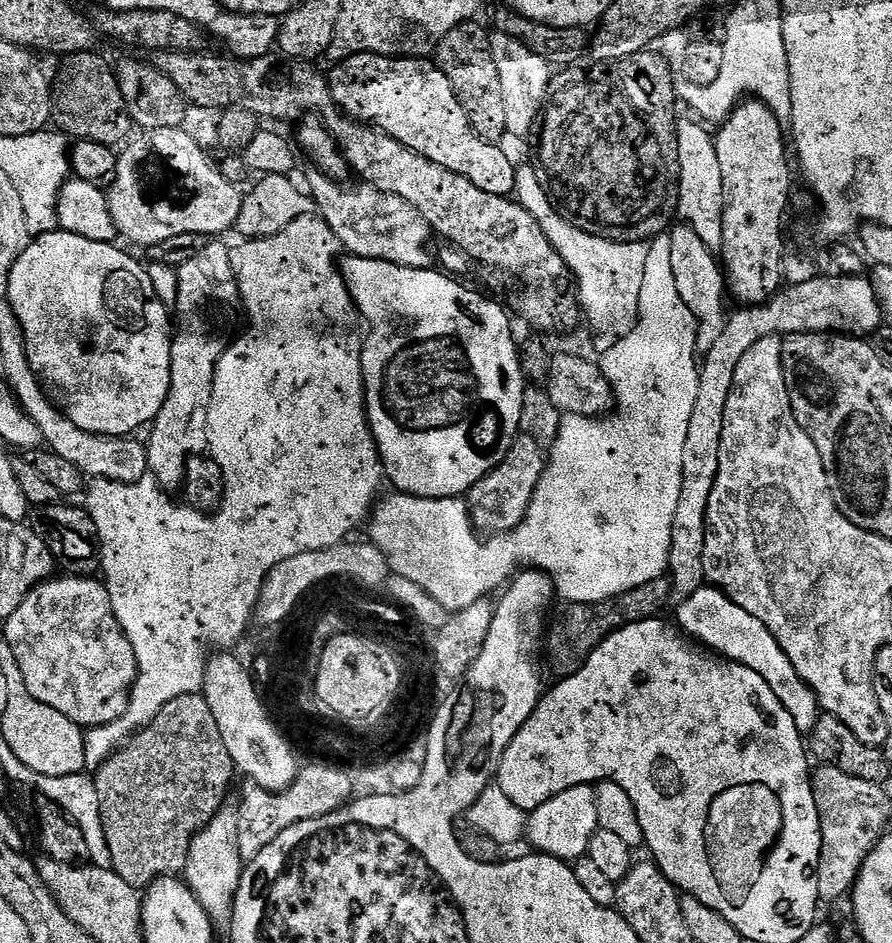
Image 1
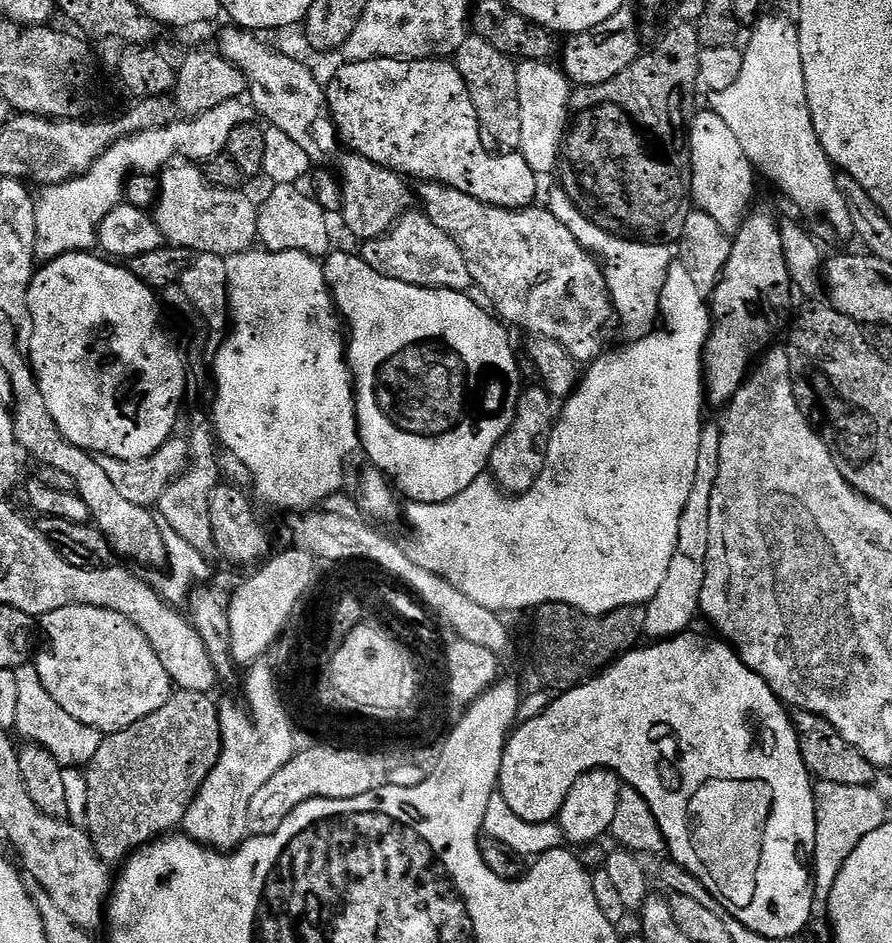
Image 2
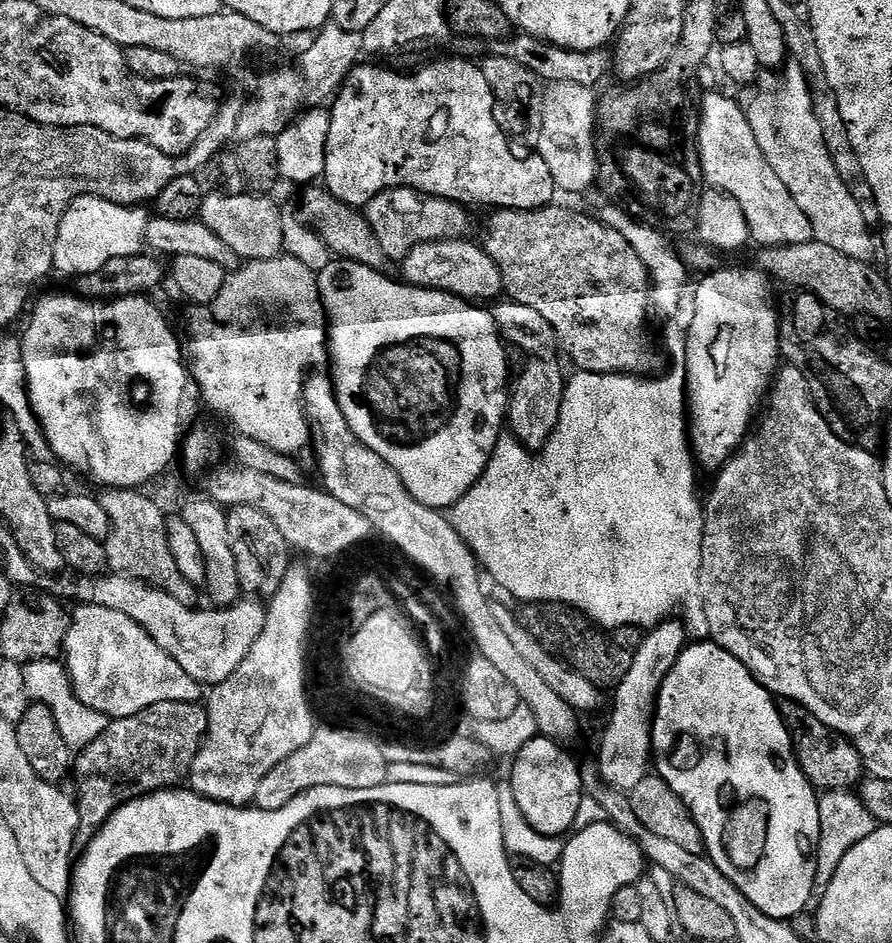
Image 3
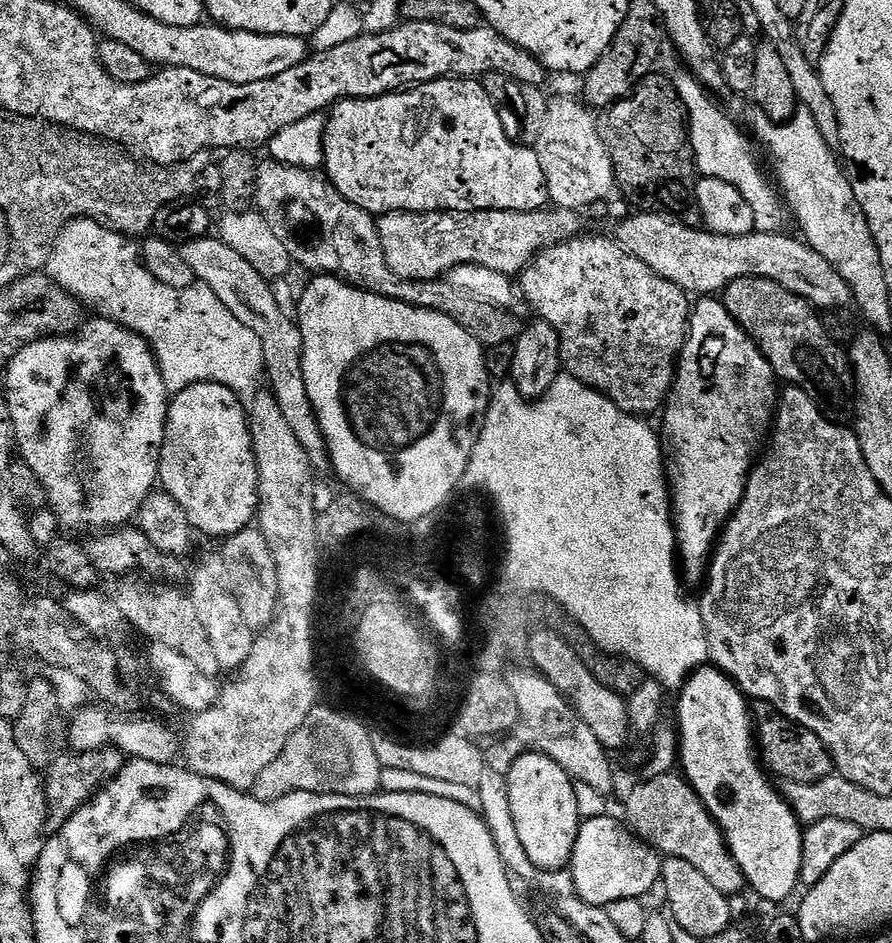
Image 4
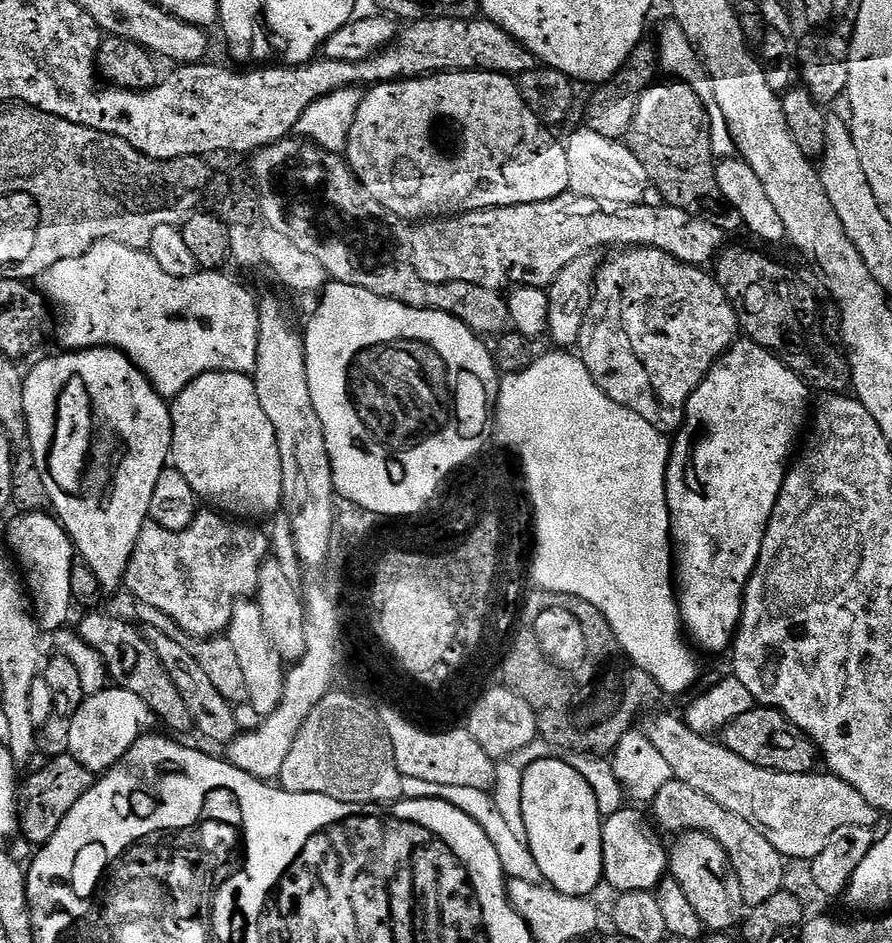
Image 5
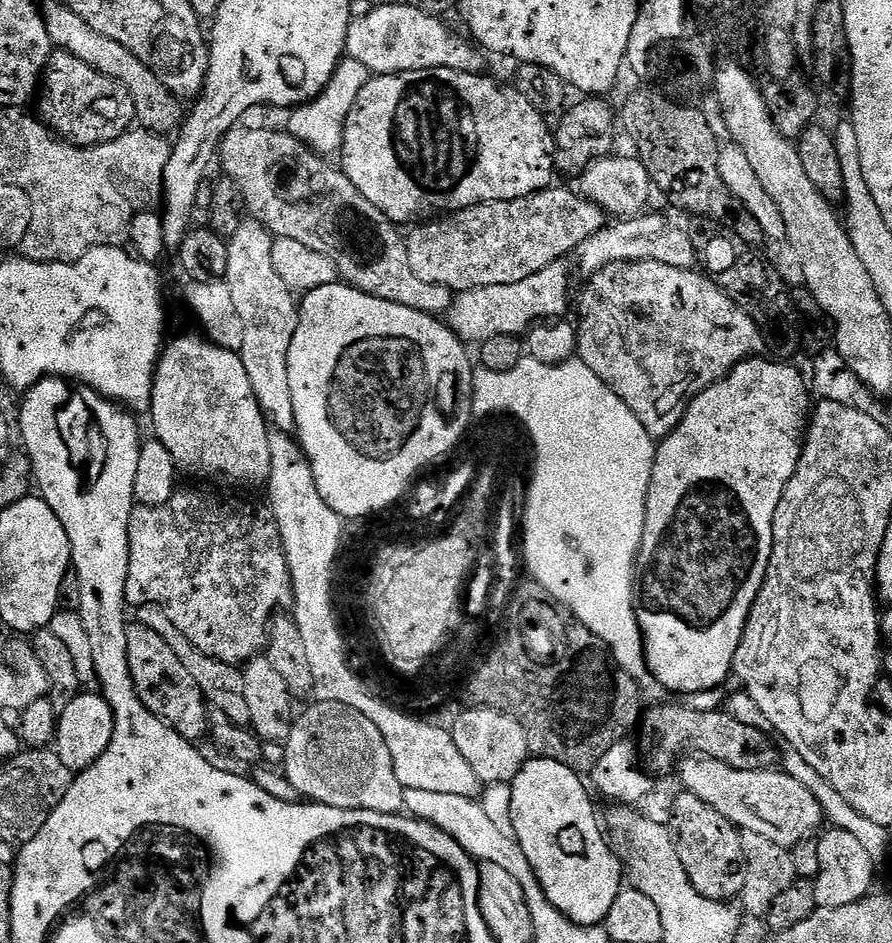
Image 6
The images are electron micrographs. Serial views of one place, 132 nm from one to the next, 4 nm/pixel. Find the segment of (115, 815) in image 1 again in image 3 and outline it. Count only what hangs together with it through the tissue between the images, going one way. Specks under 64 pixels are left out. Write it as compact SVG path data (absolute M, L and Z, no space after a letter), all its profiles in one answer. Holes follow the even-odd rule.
M162 702L133 716L109 722L106 730L102 730L102 734L98 734L98 738L94 738L90 746L79 749L74 760L74 792L76 809L80 811L81 829L99 830L123 804L128 804L139 796L150 796L153 792L172 790L183 785L180 783L189 779L194 758L207 735L208 710L200 702Z

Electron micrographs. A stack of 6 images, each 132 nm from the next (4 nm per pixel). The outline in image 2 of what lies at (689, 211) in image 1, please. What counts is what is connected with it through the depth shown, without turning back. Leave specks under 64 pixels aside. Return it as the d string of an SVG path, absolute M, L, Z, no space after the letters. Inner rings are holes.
M711 110L698 113L693 120L691 117L688 146L692 149L692 199L695 207L710 214L724 232L735 233L753 207L752 195L756 192L758 177L753 161L744 151L742 142L734 138L734 130L730 130L730 126Z

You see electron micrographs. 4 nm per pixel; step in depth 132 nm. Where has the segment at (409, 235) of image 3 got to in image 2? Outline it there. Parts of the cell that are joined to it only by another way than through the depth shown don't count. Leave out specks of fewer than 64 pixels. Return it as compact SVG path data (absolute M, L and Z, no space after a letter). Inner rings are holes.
M349 151L348 156L340 160L339 179L342 181L342 217L344 224L357 236L360 242L366 240L376 240L380 236L386 235L393 226L404 217L404 213L409 211L414 204L414 192L408 189L409 181L398 172L393 172L391 168L383 168L380 164L370 162L364 156L360 156L354 151Z

